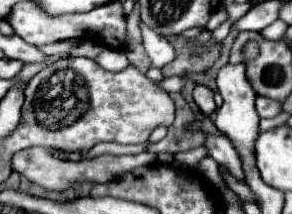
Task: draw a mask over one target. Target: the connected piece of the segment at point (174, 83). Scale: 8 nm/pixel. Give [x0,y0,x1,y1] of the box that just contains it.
[156,76,185,93]

